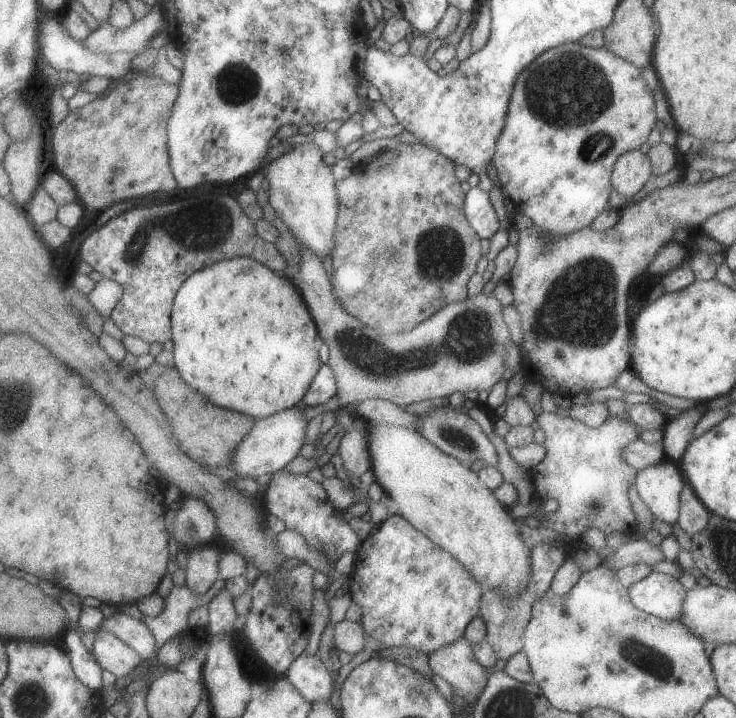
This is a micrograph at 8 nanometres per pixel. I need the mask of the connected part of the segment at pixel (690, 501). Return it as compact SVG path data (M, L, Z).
M685 484L679 493L679 516L677 524L681 530L691 536L693 532L701 532L707 524L709 511L703 506L703 503L697 498L692 488Z

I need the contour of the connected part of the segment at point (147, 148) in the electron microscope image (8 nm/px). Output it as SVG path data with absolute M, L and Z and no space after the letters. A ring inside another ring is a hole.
M134 71L133 77L118 82L110 92L73 109L56 127L53 153L56 168L75 184L79 199L89 210L107 210L117 202L133 200L157 192L171 192L179 183L171 170L169 125L175 102L181 94L180 85L167 84L147 72Z

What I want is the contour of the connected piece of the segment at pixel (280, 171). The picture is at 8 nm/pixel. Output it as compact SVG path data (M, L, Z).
M301 143L264 167L271 183L269 194L273 208L289 226L296 240L301 240L321 258L331 256L335 248L335 228L340 212L337 181L325 155L315 144Z

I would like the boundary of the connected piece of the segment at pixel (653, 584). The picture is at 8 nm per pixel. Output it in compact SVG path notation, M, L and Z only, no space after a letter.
M653 571L627 588L629 600L635 608L661 620L675 621L681 616L685 590L671 575Z

